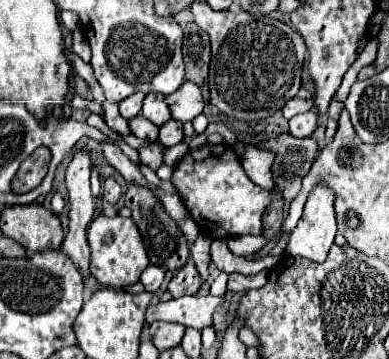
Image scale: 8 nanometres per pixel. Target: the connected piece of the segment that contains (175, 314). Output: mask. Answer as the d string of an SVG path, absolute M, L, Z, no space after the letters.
M187 295L179 299L169 299L165 303L157 303L147 309L147 323L171 321L201 331L205 327L213 327L213 309L223 301L225 295L221 297Z

